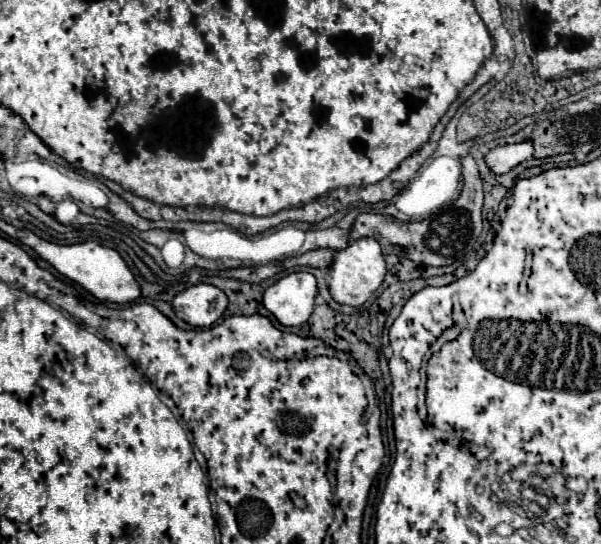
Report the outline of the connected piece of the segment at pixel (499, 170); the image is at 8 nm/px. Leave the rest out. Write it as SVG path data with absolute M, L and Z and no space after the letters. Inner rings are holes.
M523 141L517 145L503 145L503 147L495 147L485 155L485 161L489 165L489 169L497 175L503 175L507 171L511 171L515 165L527 161L533 155L533 147L531 141Z

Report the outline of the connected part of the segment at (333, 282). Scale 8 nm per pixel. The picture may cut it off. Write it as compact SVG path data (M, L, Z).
M363 237L351 243L347 249L337 251L335 261L329 269L329 293L333 301L341 305L359 307L371 297L373 291L379 289L379 285L383 283L383 277L385 277L385 257L381 253L381 247L375 239Z

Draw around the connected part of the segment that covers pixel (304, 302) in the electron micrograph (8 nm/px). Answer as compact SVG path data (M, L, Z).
M291 273L263 293L263 305L281 325L297 327L311 317L315 295L317 281L311 273Z

